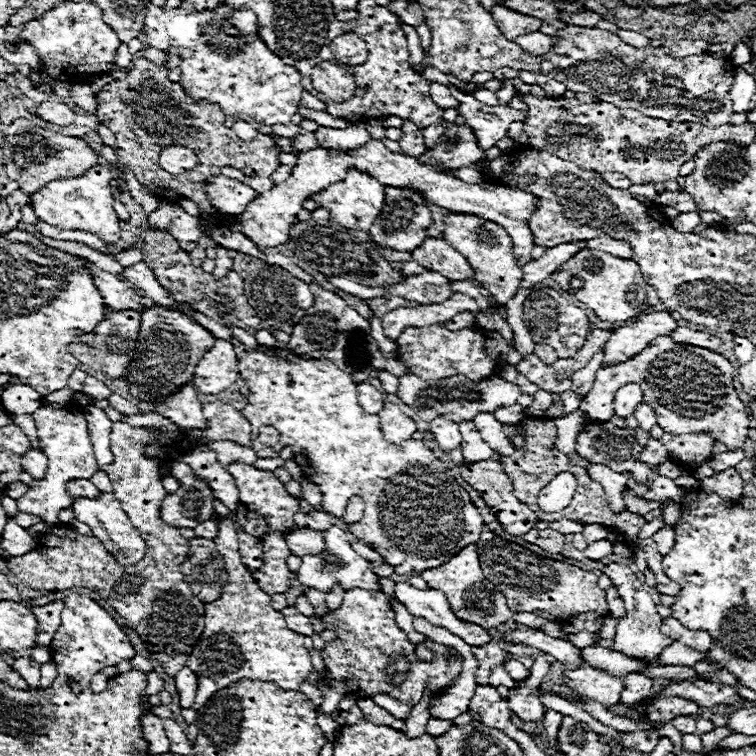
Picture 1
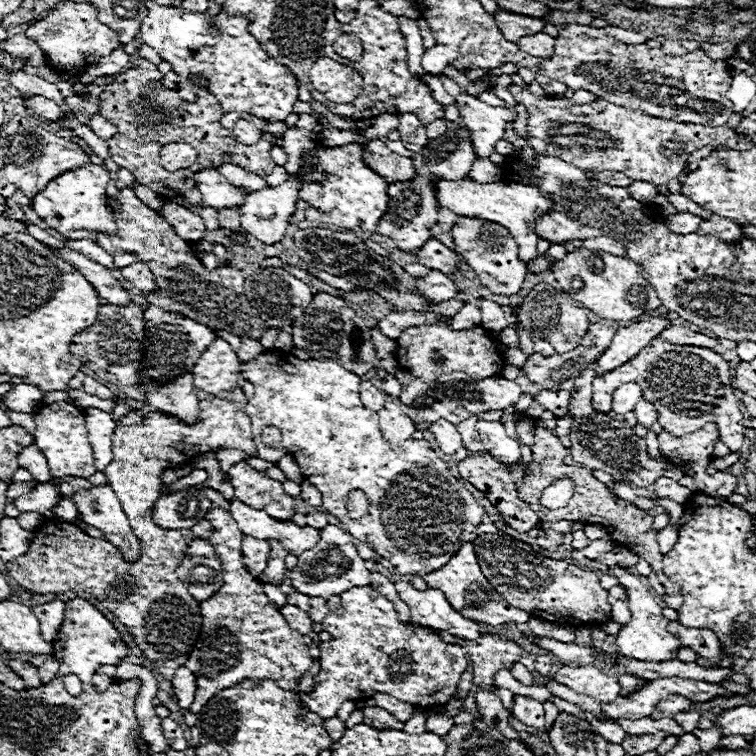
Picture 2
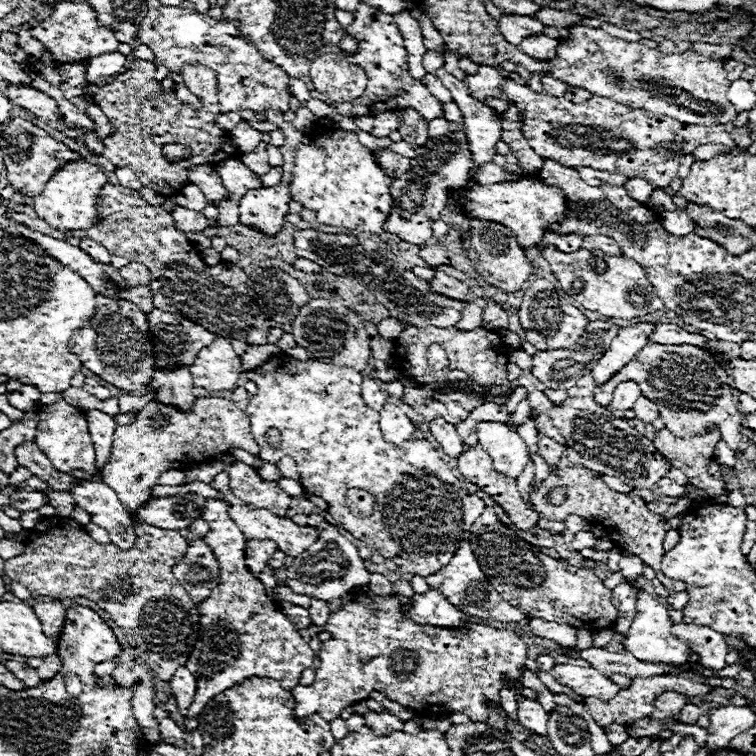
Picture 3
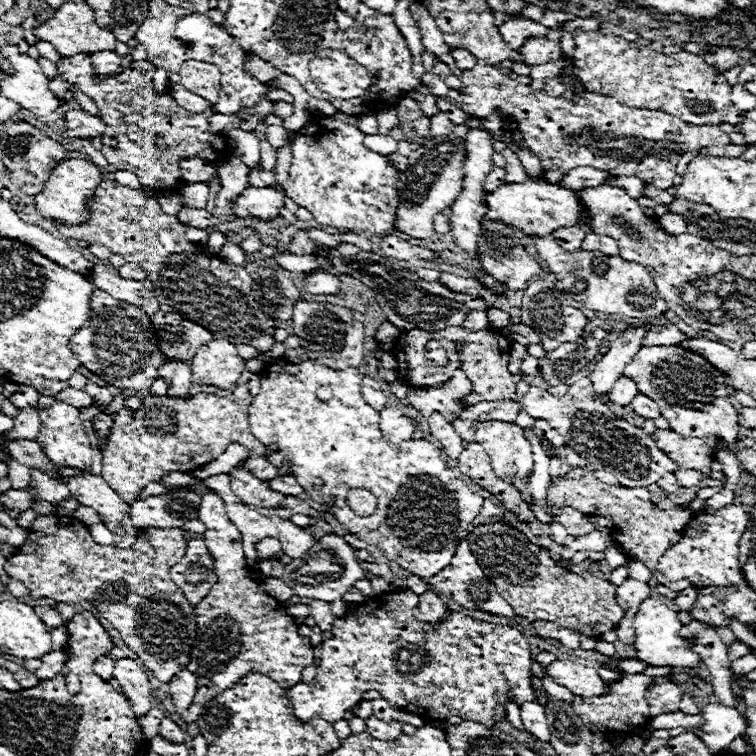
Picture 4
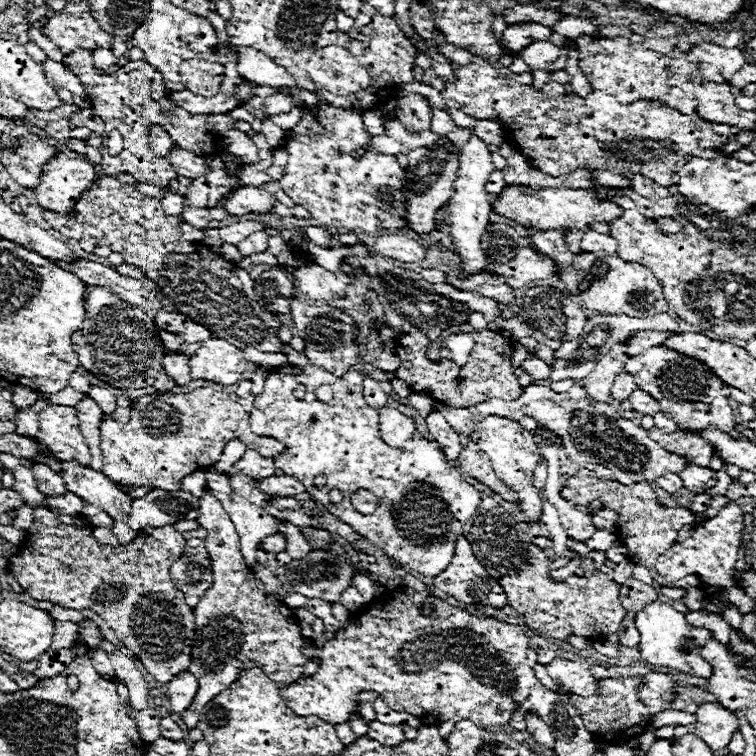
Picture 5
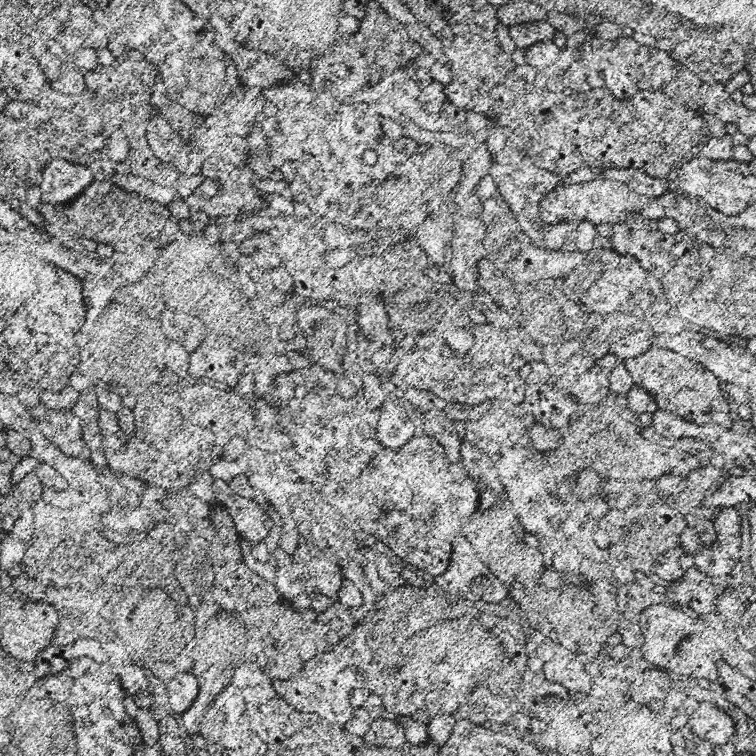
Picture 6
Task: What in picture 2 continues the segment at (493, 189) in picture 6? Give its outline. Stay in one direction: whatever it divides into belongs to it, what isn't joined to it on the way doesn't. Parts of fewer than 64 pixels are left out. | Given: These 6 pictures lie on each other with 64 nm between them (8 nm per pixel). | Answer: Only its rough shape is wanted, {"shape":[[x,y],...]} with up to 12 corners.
{"shape":[[478,158],[470,178],[478,184],[500,182],[502,172],[488,158]]}

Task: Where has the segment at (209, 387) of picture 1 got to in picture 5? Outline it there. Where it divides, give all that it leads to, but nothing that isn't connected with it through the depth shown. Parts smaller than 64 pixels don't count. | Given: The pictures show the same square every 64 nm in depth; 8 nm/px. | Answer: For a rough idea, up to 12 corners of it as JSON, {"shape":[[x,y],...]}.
{"shape":[[208,338],[190,358],[194,380],[232,386],[248,362],[240,348]]}

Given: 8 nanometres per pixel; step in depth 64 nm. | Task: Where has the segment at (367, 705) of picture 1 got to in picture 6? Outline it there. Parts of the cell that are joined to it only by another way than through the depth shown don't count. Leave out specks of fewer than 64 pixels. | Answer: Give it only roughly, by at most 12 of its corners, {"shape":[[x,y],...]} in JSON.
{"shape":[[372,720],[364,736],[366,744],[400,748],[404,730]]}

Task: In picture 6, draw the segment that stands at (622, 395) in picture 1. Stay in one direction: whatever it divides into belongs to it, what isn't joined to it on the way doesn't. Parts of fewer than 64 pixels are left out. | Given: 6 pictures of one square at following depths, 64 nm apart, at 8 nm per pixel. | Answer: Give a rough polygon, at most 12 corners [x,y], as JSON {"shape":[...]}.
{"shape":[[624,362],[616,364],[610,390],[626,394],[634,382]]}

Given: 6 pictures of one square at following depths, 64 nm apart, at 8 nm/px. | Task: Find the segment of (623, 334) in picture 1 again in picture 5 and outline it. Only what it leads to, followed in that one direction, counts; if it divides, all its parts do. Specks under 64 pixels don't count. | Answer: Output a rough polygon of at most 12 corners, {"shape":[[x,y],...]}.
{"shape":[[616,344],[584,378],[584,390],[598,402],[610,388],[628,354]]}

